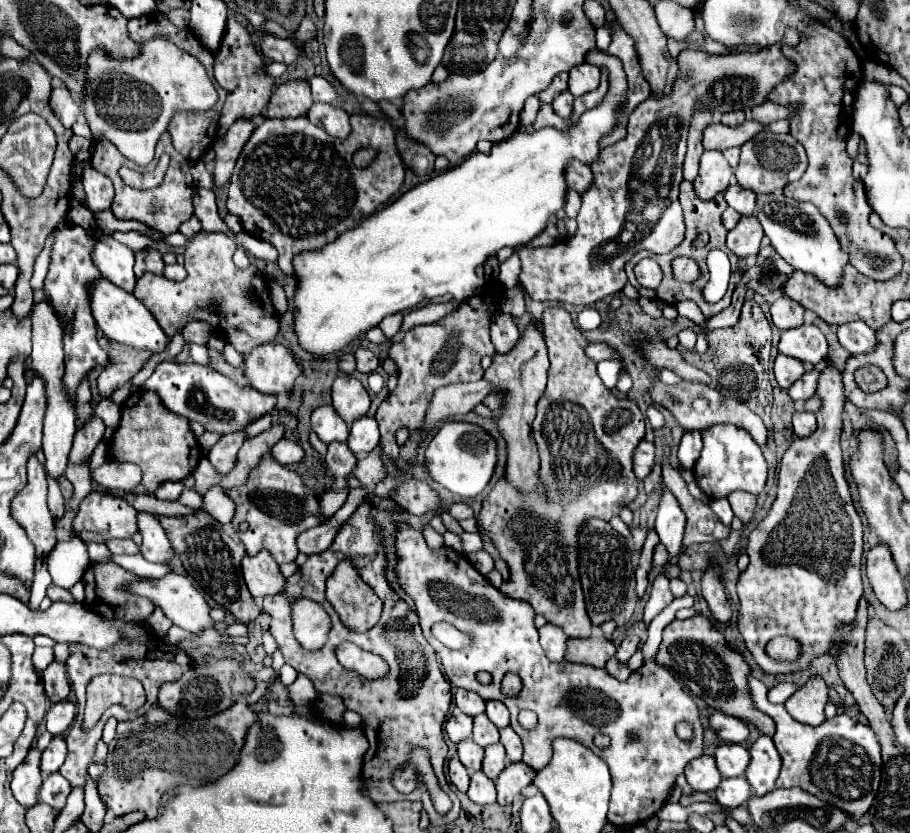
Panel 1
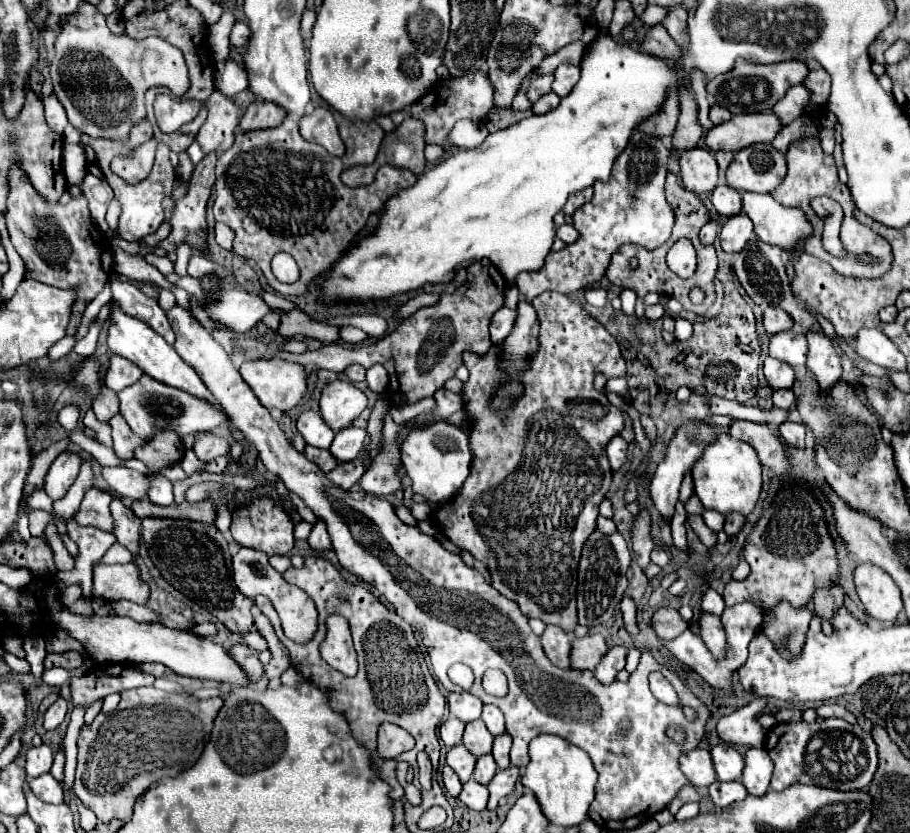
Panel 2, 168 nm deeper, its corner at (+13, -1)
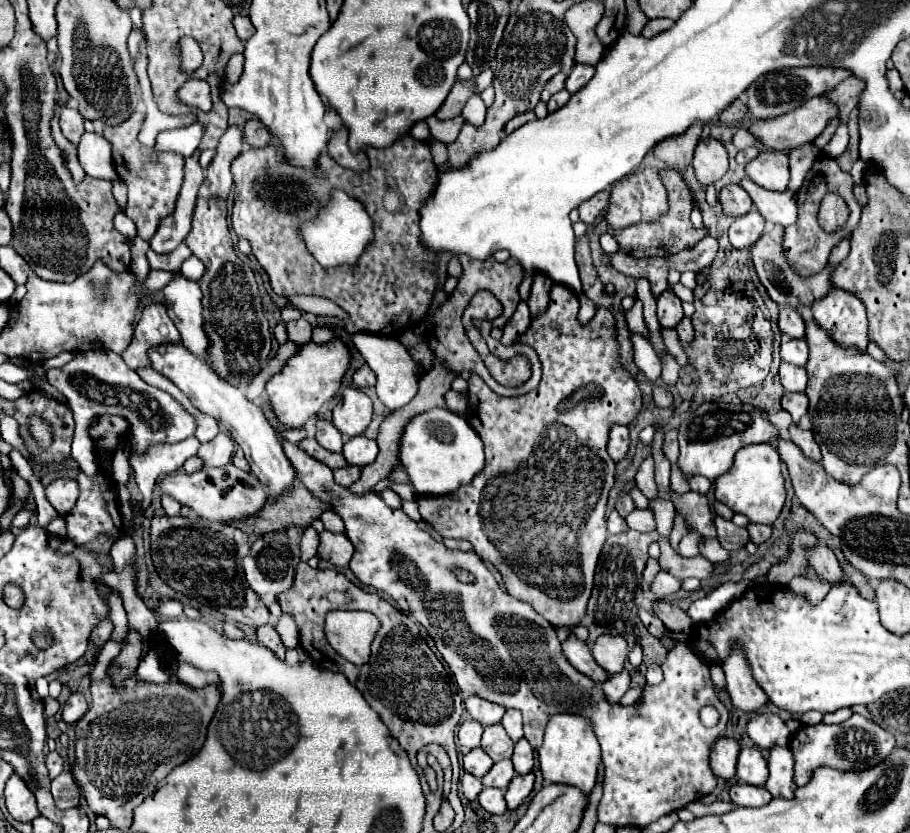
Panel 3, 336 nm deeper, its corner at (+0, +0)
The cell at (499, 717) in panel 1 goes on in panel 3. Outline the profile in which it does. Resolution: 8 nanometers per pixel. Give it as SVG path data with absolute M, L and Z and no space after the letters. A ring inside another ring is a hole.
M506 710L506 714L504 714L504 718L502 718L500 724L506 728L506 734L508 734L514 742L518 742L518 740L524 736L520 710Z

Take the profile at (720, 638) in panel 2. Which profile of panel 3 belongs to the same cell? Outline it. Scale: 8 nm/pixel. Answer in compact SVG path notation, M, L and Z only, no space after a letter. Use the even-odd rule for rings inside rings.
M732 646L722 668L726 674L726 690L736 708L756 712L766 704L768 698L752 678L752 668L748 666L748 658L744 658L744 650L740 650L740 646Z

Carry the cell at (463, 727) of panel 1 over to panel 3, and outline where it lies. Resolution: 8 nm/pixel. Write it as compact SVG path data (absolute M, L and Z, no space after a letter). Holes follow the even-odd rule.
M464 720L460 724L460 730L458 730L458 742L462 746L462 752L468 752L472 748L478 748L480 746L480 738L482 738L482 726L476 722L476 720Z

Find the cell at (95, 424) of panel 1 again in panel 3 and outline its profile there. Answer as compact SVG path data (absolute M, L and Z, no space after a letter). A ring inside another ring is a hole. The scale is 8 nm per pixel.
M56 478L46 486L46 498L56 512L68 512L76 504L78 486L74 478Z

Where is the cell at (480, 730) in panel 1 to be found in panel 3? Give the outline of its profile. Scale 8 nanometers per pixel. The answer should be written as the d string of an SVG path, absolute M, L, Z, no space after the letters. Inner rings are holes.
M492 724L492 726L484 728L482 750L488 752L494 762L498 762L498 760L504 760L504 758L512 756L514 742L508 738L506 730L502 728L502 724Z

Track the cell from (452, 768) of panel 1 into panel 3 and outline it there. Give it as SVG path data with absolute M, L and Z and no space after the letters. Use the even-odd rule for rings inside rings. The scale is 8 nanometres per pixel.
M468 772L462 774L460 784L462 784L462 792L464 792L464 796L466 796L468 800L476 800L476 796L478 796L480 790L482 790L482 782L480 782L480 778L476 778L476 776L468 774Z

